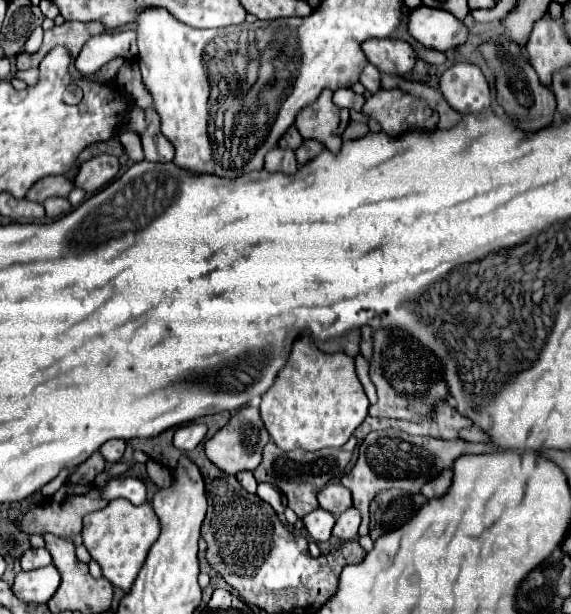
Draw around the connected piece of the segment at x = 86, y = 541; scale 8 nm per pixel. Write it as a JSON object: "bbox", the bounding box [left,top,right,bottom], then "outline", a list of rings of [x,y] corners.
{"bbox":[77,499,159,591],"outline":[[[125,499],[111,501],[105,509],[93,511],[83,519],[83,545],[77,547],[77,557],[83,563],[89,563],[91,557],[99,563],[103,569],[103,575],[123,591],[129,591],[133,579],[137,577],[137,571],[141,569],[141,563],[147,557],[149,545],[153,545],[159,537],[159,519],[149,503],[135,507],[133,503]]]}

